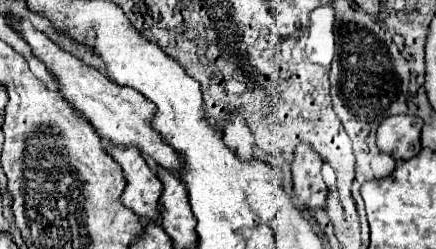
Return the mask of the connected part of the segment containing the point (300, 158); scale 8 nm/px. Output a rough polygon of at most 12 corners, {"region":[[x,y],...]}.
{"region":[[297,146],[293,192],[309,210],[327,206],[321,158]]}

